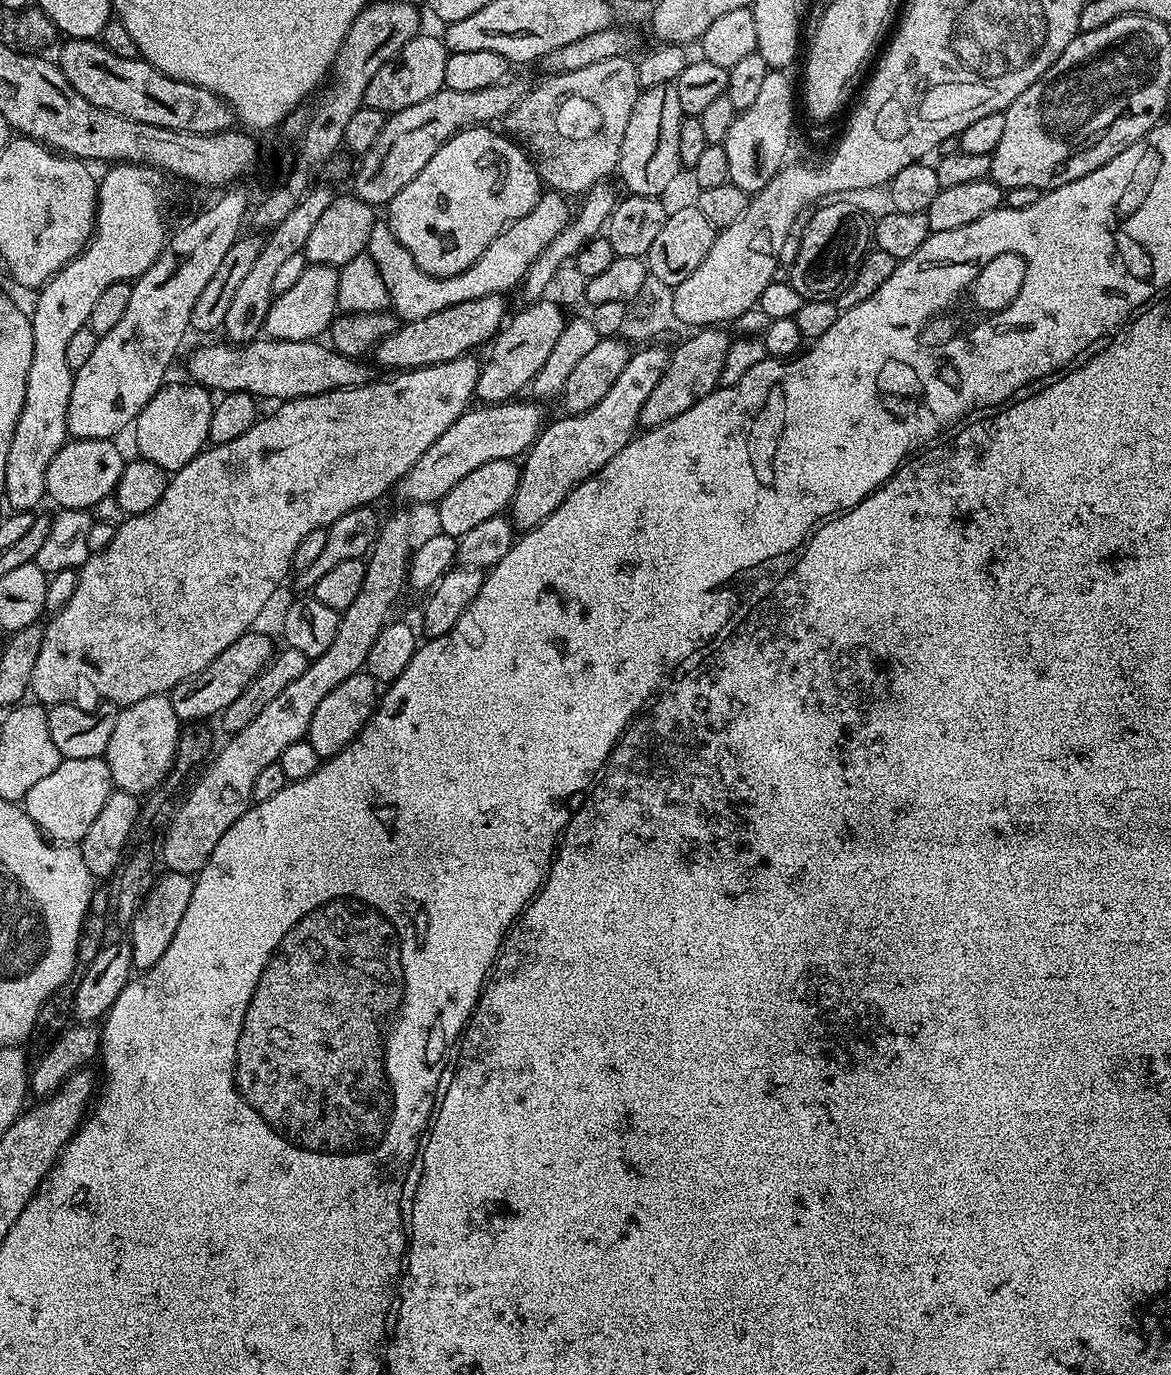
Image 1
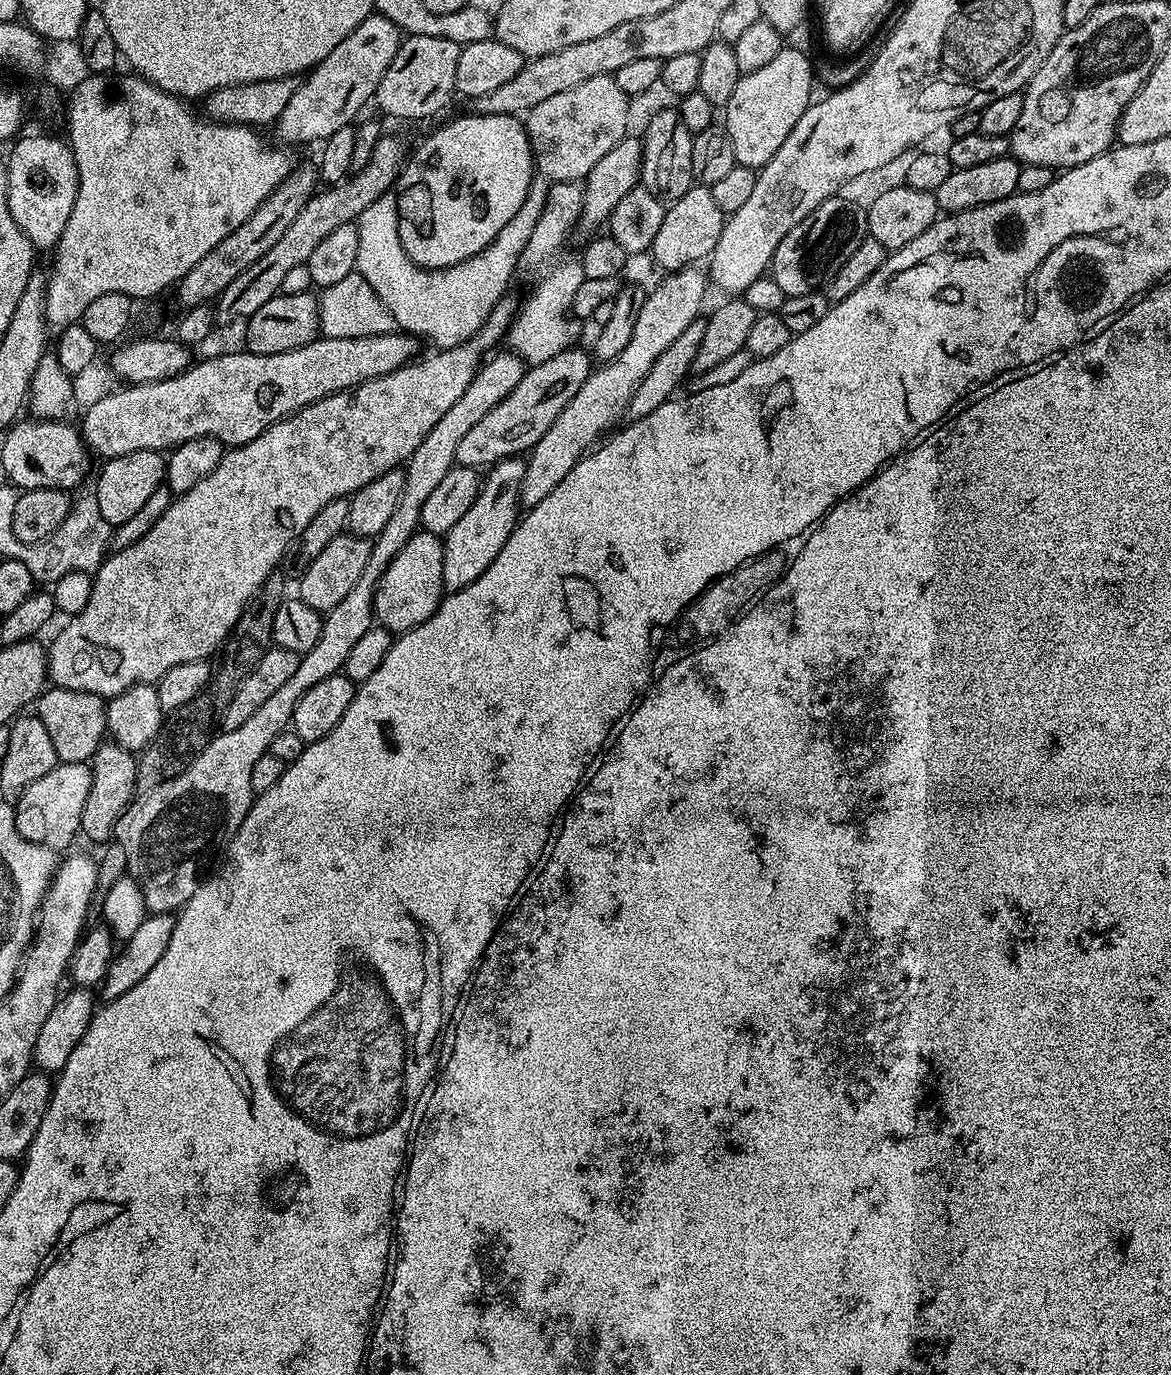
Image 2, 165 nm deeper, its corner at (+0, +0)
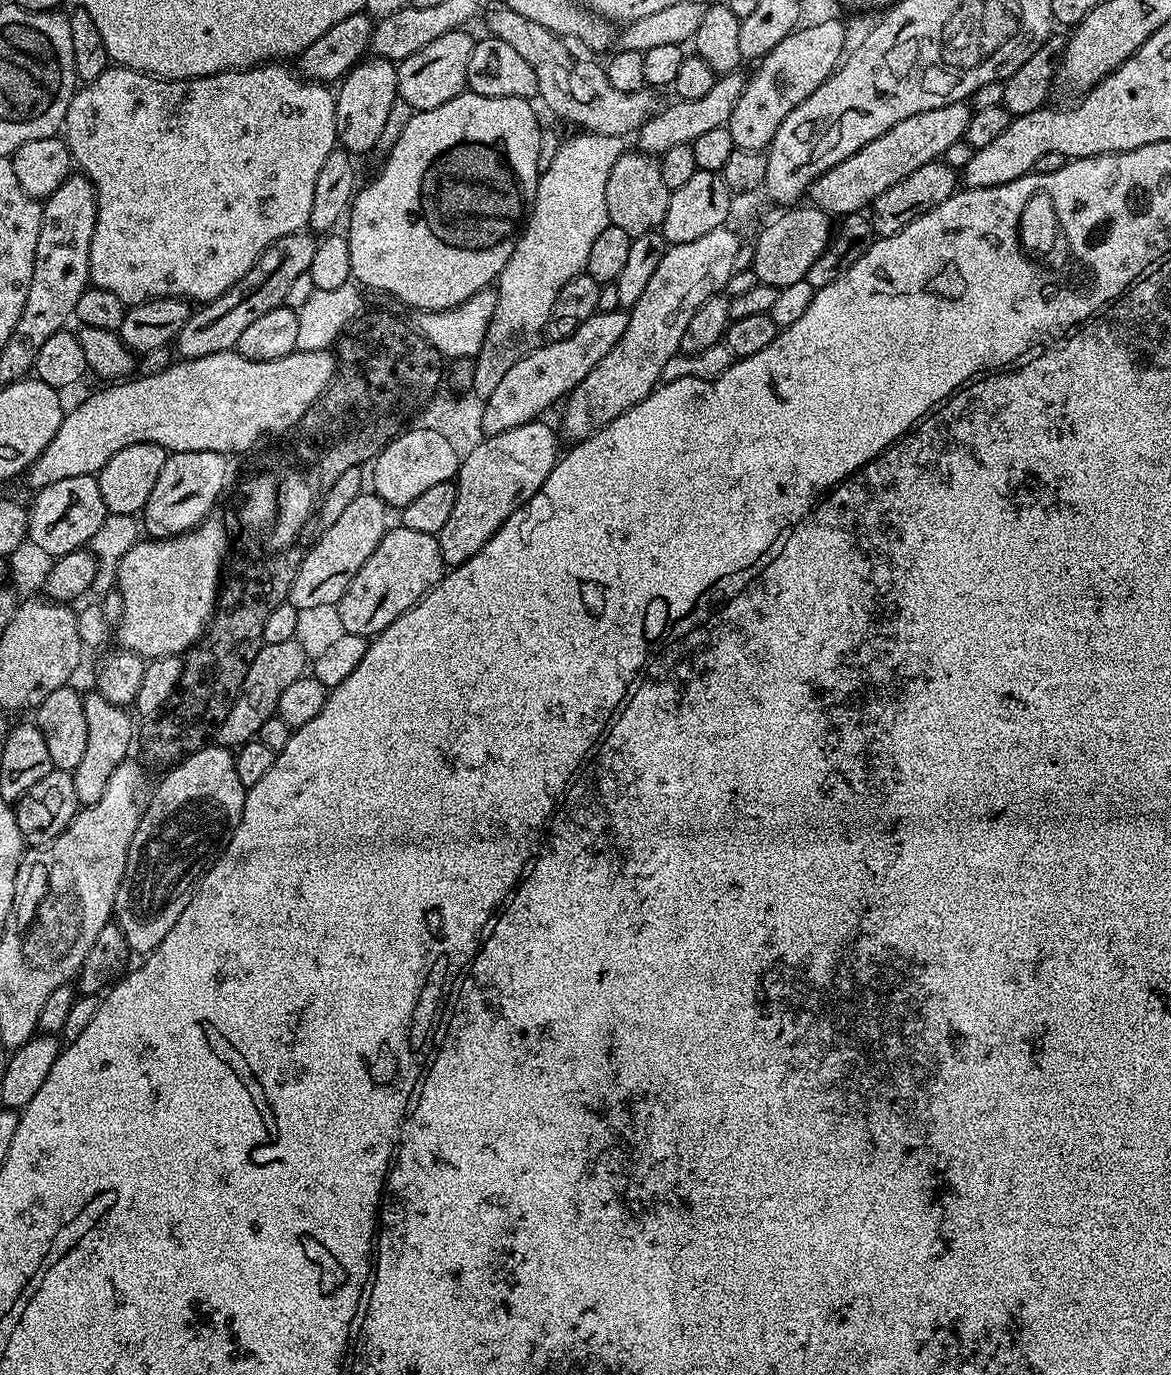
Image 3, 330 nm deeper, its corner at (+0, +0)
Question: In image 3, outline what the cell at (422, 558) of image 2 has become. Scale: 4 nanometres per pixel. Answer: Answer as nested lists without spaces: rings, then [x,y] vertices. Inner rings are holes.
[[[403,526],[389,527],[382,542],[378,542],[378,550],[374,550],[374,554],[366,558],[362,570],[354,574],[354,582],[346,586],[346,594],[342,594],[339,604],[336,605],[344,631],[369,638],[379,636],[382,630],[386,630],[386,626],[390,626],[390,622],[394,622],[394,618],[406,614],[406,610],[414,607],[443,578],[445,571],[446,565],[436,536],[422,534],[419,530],[410,530]]]

